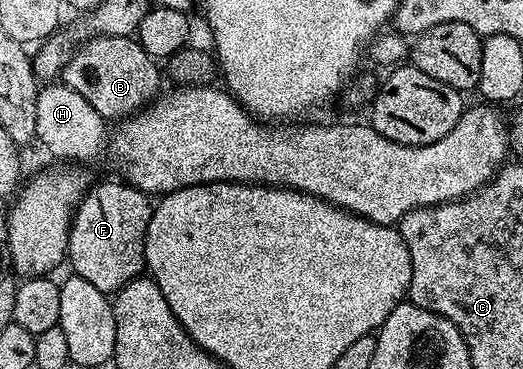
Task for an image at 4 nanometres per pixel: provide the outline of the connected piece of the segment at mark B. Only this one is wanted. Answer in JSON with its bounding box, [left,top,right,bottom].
[60,37,160,119]

